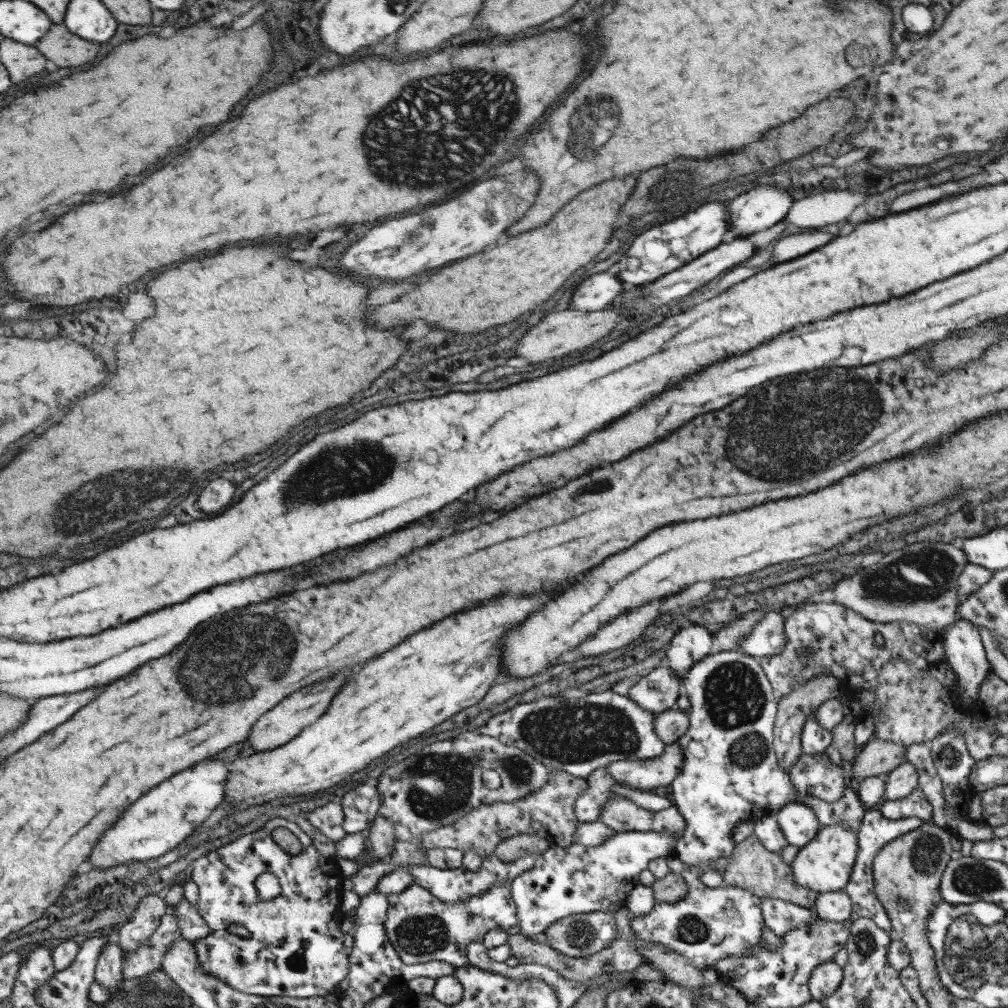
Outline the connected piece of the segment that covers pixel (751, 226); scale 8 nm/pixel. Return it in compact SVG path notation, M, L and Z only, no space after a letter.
M767 184L738 193L727 202L730 220L728 239L747 239L755 232L771 228L784 218L792 201L792 196L784 188L773 188Z

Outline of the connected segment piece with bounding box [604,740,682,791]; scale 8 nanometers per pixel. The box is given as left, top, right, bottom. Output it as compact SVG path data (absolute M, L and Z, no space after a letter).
M674 740L671 744L667 744L664 750L657 758L648 758L647 760L618 760L604 766L606 773L615 782L622 782L631 789L635 790L658 790L667 789L667 786L675 778L675 775L679 772L682 765L682 750L677 740Z

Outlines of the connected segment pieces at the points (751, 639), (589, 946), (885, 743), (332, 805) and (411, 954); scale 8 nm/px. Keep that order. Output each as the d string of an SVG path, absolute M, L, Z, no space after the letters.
M775 612L765 613L763 618L753 626L753 630L745 636L742 636L736 643L739 645L737 651L753 658L773 656L778 654L785 646L785 618Z
M593 911L567 915L545 930L546 944L570 957L584 957L605 950L618 935L613 915Z
M873 738L859 747L854 760L846 766L846 778L852 784L869 776L891 772L905 762L905 747L888 740Z
M333 800L311 811L307 815L313 826L316 826L325 836L336 843L341 842L348 832L343 826L346 814L341 802Z
M496 882L487 892L453 904L440 903L428 889L415 883L403 892L388 895L388 899L388 937L403 962L410 965L439 960L455 969L464 967L468 964L464 950L469 943L481 942L483 935L494 928L506 929L517 924L510 887L504 882Z

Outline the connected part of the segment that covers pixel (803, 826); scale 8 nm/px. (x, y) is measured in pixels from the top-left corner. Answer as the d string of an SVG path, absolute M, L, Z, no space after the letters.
M787 803L773 814L779 830L791 846L805 846L820 829L813 811L801 803Z

